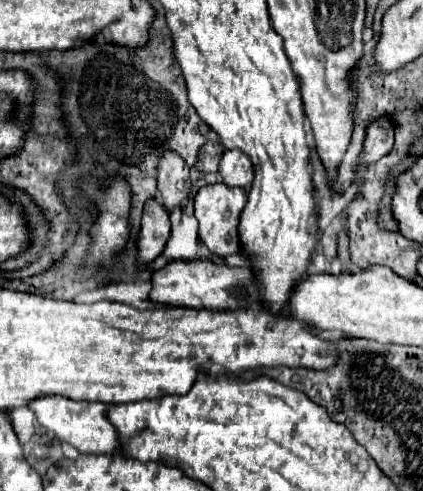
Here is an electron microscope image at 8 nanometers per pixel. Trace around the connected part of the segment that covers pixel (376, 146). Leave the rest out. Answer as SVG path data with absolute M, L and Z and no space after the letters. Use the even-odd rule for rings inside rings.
M379 118L369 124L367 128L367 138L365 138L365 148L361 158L365 162L375 162L389 154L393 148L393 124L387 118Z

